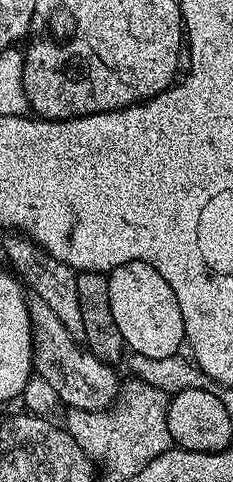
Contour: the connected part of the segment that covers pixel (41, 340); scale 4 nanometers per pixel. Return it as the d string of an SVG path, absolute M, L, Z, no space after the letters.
M32 295L27 305L31 315L32 369L52 385L59 401L66 407L87 411L104 411L118 399L121 387L112 365L103 364L91 352L65 330L57 314L41 302L41 298Z

